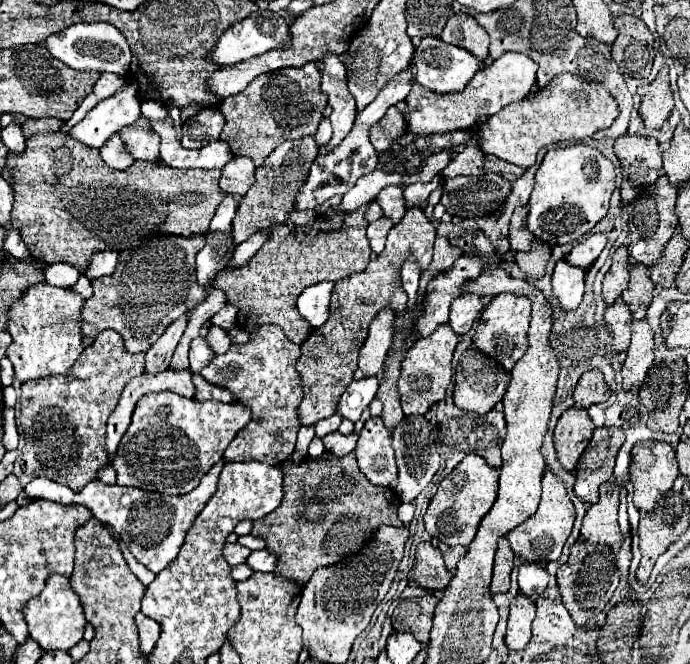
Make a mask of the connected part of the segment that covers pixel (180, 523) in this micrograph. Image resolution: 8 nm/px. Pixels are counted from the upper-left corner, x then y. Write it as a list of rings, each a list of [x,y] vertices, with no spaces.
[[[224,460],[216,462],[206,472],[206,476],[198,484],[198,488],[188,494],[182,494],[182,496],[166,496],[166,494],[146,492],[140,488],[126,488],[126,486],[118,486],[118,484],[108,486],[98,480],[92,480],[80,492],[74,492],[68,486],[62,486],[50,478],[34,478],[30,484],[26,484],[24,492],[32,498],[46,498],[46,500],[60,502],[60,504],[82,504],[82,506],[90,508],[94,518],[112,526],[120,534],[122,542],[130,548],[130,552],[134,554],[134,558],[138,562],[142,562],[148,570],[158,574],[178,556],[178,550],[184,542],[188,528],[192,526],[198,512],[212,496],[212,492],[216,490],[216,482],[218,482],[218,474],[220,474],[222,466],[224,466]]]

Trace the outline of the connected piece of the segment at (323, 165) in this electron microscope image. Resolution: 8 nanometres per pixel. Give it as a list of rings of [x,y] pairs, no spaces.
[[[404,70],[400,72],[400,76],[396,76],[396,80],[388,82],[380,94],[376,96],[376,100],[366,106],[362,112],[358,112],[356,116],[356,122],[350,130],[350,134],[330,152],[322,152],[320,156],[316,156],[316,160],[312,162],[310,166],[310,174],[306,178],[306,182],[298,188],[296,192],[296,202],[294,202],[294,208],[292,210],[308,210],[308,208],[316,208],[320,204],[324,204],[326,200],[334,198],[334,196],[344,196],[354,184],[358,178],[370,174],[376,164],[378,164],[378,154],[376,150],[372,148],[372,142],[370,142],[370,128],[386,114],[386,110],[394,104],[398,104],[400,100],[404,100],[404,96],[408,96],[410,92],[410,80],[412,80],[412,70]]]

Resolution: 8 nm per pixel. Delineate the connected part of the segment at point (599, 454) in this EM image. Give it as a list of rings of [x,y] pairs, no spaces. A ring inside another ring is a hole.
[[[596,428],[590,444],[580,456],[574,476],[574,494],[584,504],[596,504],[598,488],[612,478],[612,468],[620,446],[624,444],[624,432],[620,428]]]

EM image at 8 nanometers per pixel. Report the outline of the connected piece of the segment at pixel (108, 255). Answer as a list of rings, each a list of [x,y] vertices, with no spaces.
[[[116,250],[96,252],[96,256],[92,256],[92,260],[90,260],[90,266],[86,270],[86,276],[90,280],[94,280],[94,278],[100,278],[100,276],[112,274],[114,268],[116,268],[116,258],[118,258],[118,252]]]

